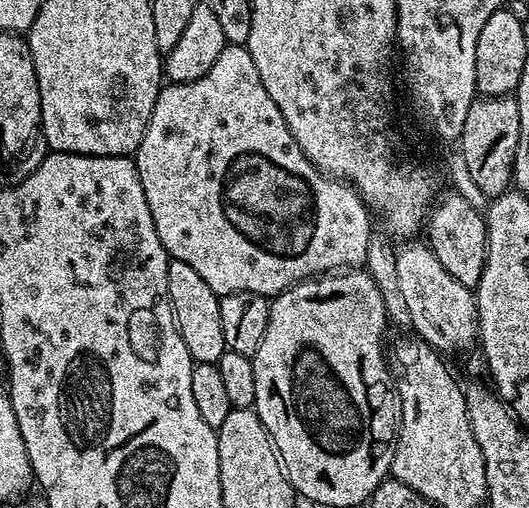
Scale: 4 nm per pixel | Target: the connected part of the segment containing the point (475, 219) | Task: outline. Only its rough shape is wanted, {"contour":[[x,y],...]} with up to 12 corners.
{"contour":[[455,192],[439,195],[426,242],[458,284],[475,288],[488,226]]}

